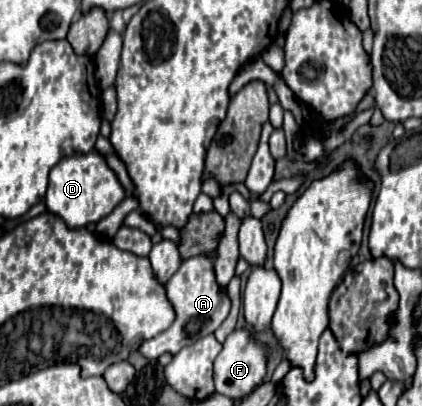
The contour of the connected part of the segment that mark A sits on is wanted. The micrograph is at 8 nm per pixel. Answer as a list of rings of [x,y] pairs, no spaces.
[[[198,255],[198,257],[190,257],[186,261],[182,261],[180,269],[170,277],[170,281],[166,283],[166,291],[168,291],[168,299],[174,305],[176,311],[176,319],[170,325],[170,329],[166,329],[164,333],[160,333],[158,337],[144,341],[140,345],[140,353],[148,359],[158,359],[164,353],[178,353],[180,349],[194,345],[200,337],[206,337],[208,333],[214,333],[222,321],[226,319],[226,315],[230,313],[230,297],[228,297],[228,289],[218,285],[216,281],[216,273],[214,273],[214,261]]]

